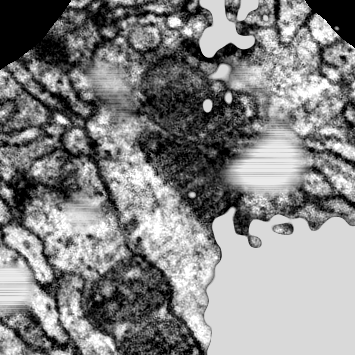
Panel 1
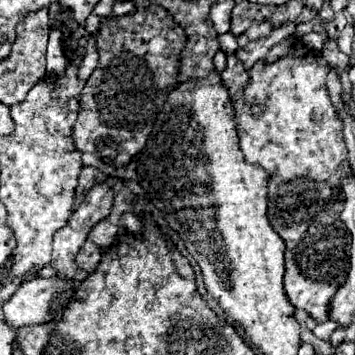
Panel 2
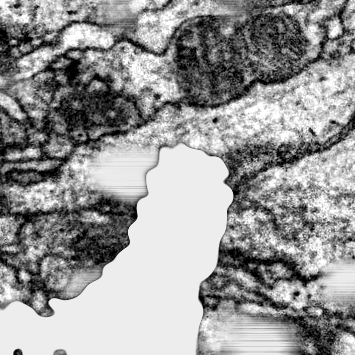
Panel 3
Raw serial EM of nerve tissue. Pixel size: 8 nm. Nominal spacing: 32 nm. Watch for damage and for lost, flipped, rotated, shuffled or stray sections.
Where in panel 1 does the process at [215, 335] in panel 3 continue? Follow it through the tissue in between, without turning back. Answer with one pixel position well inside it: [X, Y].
[301, 97]

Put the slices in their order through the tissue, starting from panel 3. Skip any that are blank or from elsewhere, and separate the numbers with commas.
3, 1, 2

